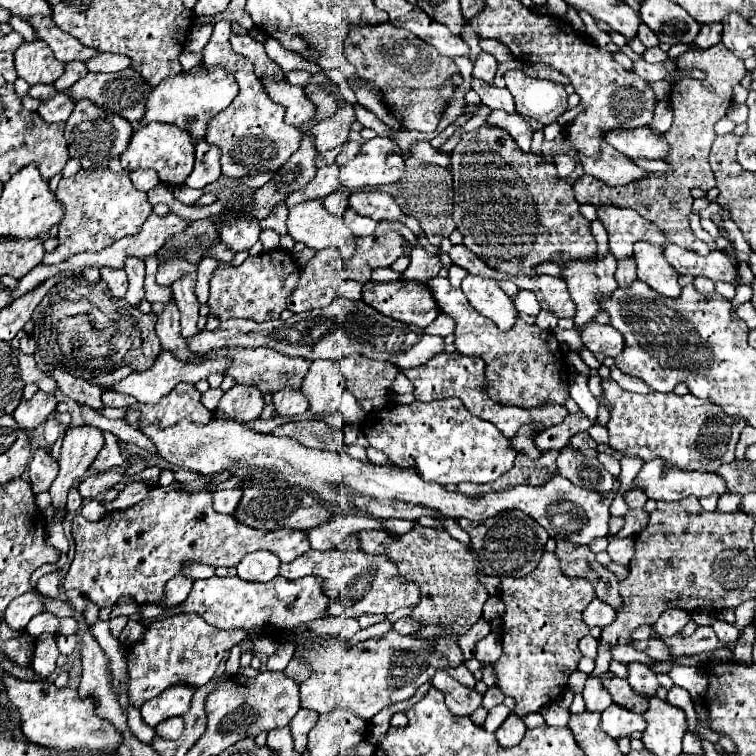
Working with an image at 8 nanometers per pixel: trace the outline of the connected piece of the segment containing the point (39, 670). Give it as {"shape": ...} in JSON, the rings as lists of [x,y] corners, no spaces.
{"shape":[[[42,634],[36,640],[34,648],[34,660],[32,660],[32,670],[40,676],[50,676],[56,670],[56,658],[58,658],[58,648],[54,634]]]}

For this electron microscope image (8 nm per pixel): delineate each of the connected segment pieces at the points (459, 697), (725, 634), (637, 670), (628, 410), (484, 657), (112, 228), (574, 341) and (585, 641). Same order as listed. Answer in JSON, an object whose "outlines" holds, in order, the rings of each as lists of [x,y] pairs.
{"outlines":[[[[444,668],[436,670],[432,684],[434,684],[434,688],[438,688],[444,694],[448,710],[454,712],[456,716],[470,716],[482,704],[482,694],[478,694],[476,690],[464,688]]],[[[714,620],[712,628],[714,628],[714,632],[716,632],[716,636],[718,636],[718,640],[722,644],[728,644],[728,646],[734,646],[736,644],[740,632],[738,632],[738,628],[734,624],[728,624],[724,620]]],[[[628,662],[628,684],[646,696],[654,696],[656,688],[658,688],[658,680],[654,676],[654,672],[650,670],[650,666],[642,664],[642,662]]],[[[612,378],[604,380],[602,388],[612,404],[606,426],[610,430],[608,444],[614,450],[640,456],[642,460],[662,458],[666,466],[698,472],[716,472],[724,462],[734,460],[734,448],[746,424],[736,416],[724,416],[722,408],[710,404],[710,400],[700,400],[694,394],[676,396],[674,392],[632,394],[622,390]]],[[[490,632],[486,638],[476,642],[476,654],[474,658],[480,660],[482,664],[492,664],[494,660],[498,660],[498,656],[502,654],[502,644],[500,644],[500,636]]],[[[82,168],[76,176],[62,178],[56,190],[56,198],[64,206],[64,220],[58,226],[60,244],[52,254],[44,254],[44,264],[58,264],[80,252],[100,252],[124,236],[138,236],[142,230],[142,224],[152,214],[152,206],[146,200],[146,192],[136,190],[128,176],[116,174],[108,168],[106,170],[84,170]]],[[[556,327],[553,332],[559,342],[567,341],[569,349],[580,356],[583,343],[578,331],[575,328],[571,330],[563,330]]],[[[590,634],[580,640],[580,652],[582,652],[582,656],[594,658],[596,656],[596,650],[598,650],[598,640],[594,640]]]]}

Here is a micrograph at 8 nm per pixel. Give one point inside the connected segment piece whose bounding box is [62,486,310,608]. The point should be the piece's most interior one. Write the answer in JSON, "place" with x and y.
{"place":[135,552]}

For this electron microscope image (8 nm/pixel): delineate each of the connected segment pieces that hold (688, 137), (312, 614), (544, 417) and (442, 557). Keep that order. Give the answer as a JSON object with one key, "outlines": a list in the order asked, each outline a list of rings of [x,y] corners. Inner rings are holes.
{"outlines":[[[[716,44],[710,50],[684,52],[676,58],[676,66],[678,68],[700,68],[706,78],[696,80],[696,78],[686,76],[686,78],[680,78],[672,86],[670,106],[674,110],[674,124],[666,132],[666,138],[670,140],[670,146],[672,146],[666,162],[670,162],[674,168],[700,168],[698,172],[700,178],[696,180],[696,186],[700,186],[702,190],[710,190],[714,188],[714,174],[710,172],[706,154],[696,154],[696,152],[710,152],[710,146],[716,138],[714,124],[726,114],[728,106],[732,104],[732,88],[744,78],[746,68],[744,68],[744,62],[736,58],[724,44]],[[686,152],[694,152],[694,154],[686,154]]],[[[212,576],[206,580],[196,580],[188,598],[178,606],[168,608],[166,614],[172,616],[180,612],[196,612],[208,624],[222,630],[240,628],[244,632],[268,630],[268,634],[282,634],[292,632],[298,626],[306,626],[312,620],[324,618],[328,602],[330,600],[324,592],[324,580],[320,576],[306,576],[296,580],[276,576],[270,582],[246,582],[238,576],[234,578]]],[[[440,352],[438,356],[430,358],[426,364],[422,364],[418,368],[410,368],[404,374],[414,384],[414,396],[416,396],[416,400],[420,400],[420,402],[432,402],[432,400],[456,396],[456,398],[460,398],[464,402],[466,408],[470,408],[470,412],[474,416],[478,416],[482,420],[488,420],[494,426],[498,426],[498,430],[506,438],[512,438],[522,424],[542,424],[542,426],[550,428],[554,424],[560,424],[566,418],[566,414],[568,414],[566,408],[554,408],[554,404],[550,404],[550,408],[536,408],[536,410],[522,410],[522,408],[514,408],[514,406],[496,404],[486,394],[484,360],[478,358],[478,356],[462,356],[460,352],[452,352],[452,354]]],[[[418,522],[414,524],[414,528],[410,532],[402,534],[402,536],[394,536],[394,534],[390,534],[386,530],[360,530],[356,536],[358,536],[362,552],[388,556],[390,562],[394,562],[398,566],[400,578],[406,580],[406,582],[414,582],[418,586],[418,590],[420,590],[420,602],[414,606],[410,618],[418,620],[422,628],[418,632],[414,632],[414,636],[418,640],[432,642],[434,646],[430,650],[436,652],[436,654],[440,654],[440,656],[444,656],[450,664],[464,662],[462,648],[458,646],[458,636],[466,634],[472,628],[472,624],[482,616],[482,606],[484,606],[484,602],[488,598],[486,588],[476,578],[478,566],[476,566],[474,554],[470,550],[466,550],[458,540],[454,540],[448,532],[426,528],[426,526],[420,526]]]]}

